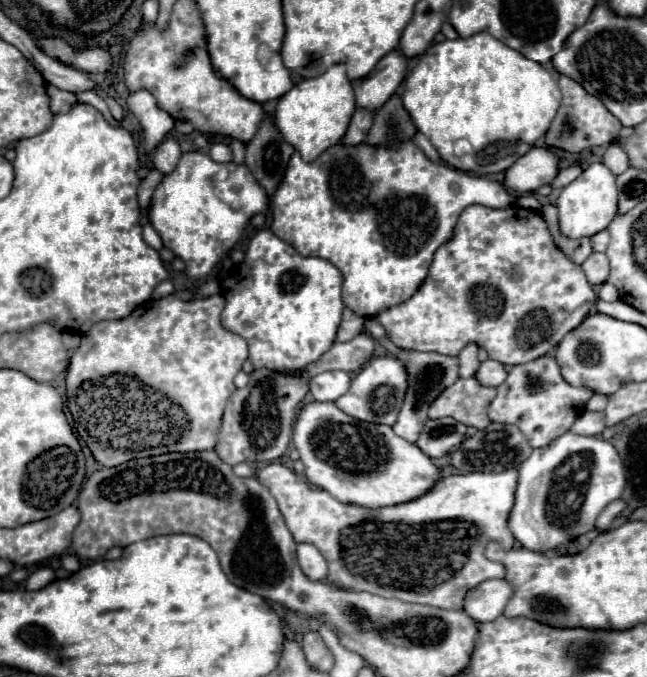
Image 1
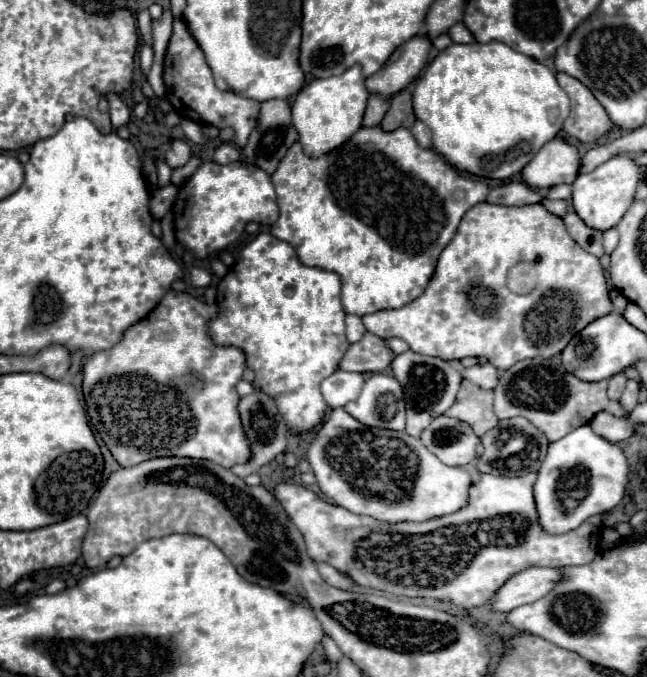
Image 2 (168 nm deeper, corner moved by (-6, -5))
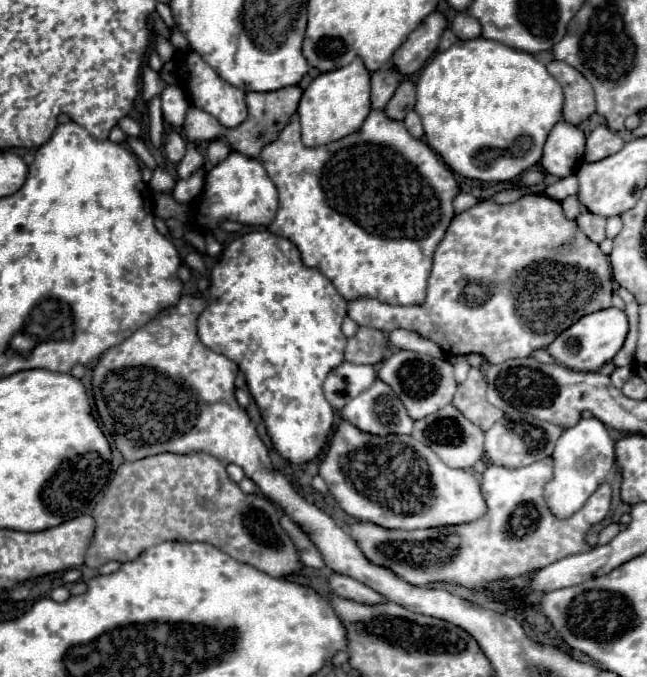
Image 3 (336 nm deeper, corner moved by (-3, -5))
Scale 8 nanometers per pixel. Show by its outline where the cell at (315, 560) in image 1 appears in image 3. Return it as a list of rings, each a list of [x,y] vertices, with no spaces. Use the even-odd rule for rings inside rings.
[[[333,573],[329,577],[329,585],[335,595],[341,595],[345,599],[353,599],[357,603],[385,603],[387,599],[383,595],[377,595],[371,587],[365,587],[363,583],[347,577],[347,575],[337,575]]]

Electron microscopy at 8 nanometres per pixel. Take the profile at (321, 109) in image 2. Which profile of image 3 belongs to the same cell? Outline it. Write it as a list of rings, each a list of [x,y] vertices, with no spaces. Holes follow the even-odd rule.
[[[355,57],[347,67],[341,67],[337,71],[321,73],[317,75],[311,85],[305,89],[301,101],[299,101],[299,121],[301,121],[301,139],[307,147],[319,147],[327,145],[331,141],[337,141],[345,135],[351,135],[361,127],[365,117],[371,111],[371,75],[365,69],[361,57]]]

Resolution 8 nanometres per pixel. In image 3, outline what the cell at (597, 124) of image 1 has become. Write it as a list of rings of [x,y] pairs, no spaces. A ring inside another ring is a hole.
[[[551,61],[547,63],[549,73],[559,81],[565,93],[565,105],[563,105],[563,117],[567,123],[579,125],[589,115],[595,113],[595,95],[593,87],[589,87],[589,81],[567,63]]]

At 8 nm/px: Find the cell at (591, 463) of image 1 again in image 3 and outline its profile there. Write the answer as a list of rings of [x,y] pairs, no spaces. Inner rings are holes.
[[[581,419],[577,425],[569,427],[557,441],[553,451],[555,461],[555,477],[545,485],[545,499],[551,511],[565,519],[571,517],[577,509],[583,507],[587,497],[607,481],[607,473],[615,465],[615,443],[609,437],[607,427],[599,419]]]

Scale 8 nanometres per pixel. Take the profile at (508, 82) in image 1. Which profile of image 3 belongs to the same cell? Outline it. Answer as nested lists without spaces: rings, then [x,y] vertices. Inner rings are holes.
[[[483,37],[457,41],[447,51],[435,53],[423,67],[417,81],[415,111],[423,121],[427,145],[437,151],[437,155],[441,155],[441,159],[457,175],[487,183],[511,181],[529,167],[535,167],[541,161],[549,131],[563,119],[561,109],[563,89],[541,61],[537,61],[531,53],[511,49]]]

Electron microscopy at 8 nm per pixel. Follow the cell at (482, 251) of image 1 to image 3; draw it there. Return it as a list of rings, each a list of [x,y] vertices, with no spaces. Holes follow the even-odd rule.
[[[531,193],[525,195],[525,199],[507,205],[487,199],[461,215],[455,215],[443,241],[435,249],[427,299],[423,305],[395,307],[373,297],[359,297],[349,301],[347,315],[357,325],[375,327],[381,331],[393,331],[399,327],[415,331],[435,341],[445,353],[451,355],[479,353],[489,363],[503,363],[507,359],[527,357],[539,347],[547,347],[579,317],[611,307],[611,295],[613,277],[609,257],[587,235],[581,235],[577,221],[565,217],[559,201],[543,193]]]

